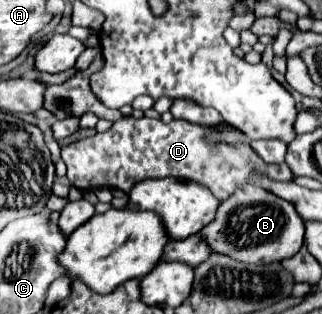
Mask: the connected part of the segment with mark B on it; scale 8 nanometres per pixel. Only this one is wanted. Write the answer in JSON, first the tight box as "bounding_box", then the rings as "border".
{"bounding_box":[201,186,303,264],"border":[[[245,186],[237,188],[231,198],[219,204],[215,220],[203,228],[201,238],[213,252],[225,254],[237,262],[271,264],[295,256],[303,244],[303,234],[303,220],[287,200],[263,188]]]}

